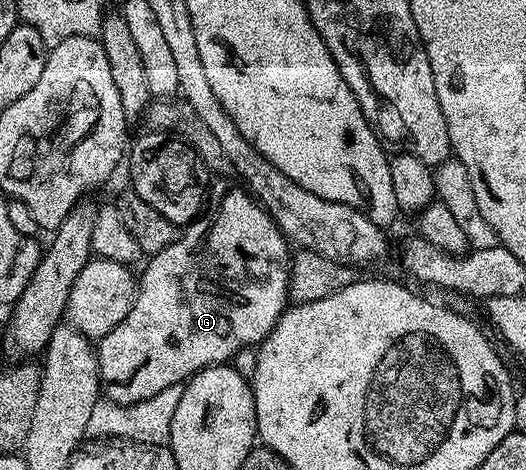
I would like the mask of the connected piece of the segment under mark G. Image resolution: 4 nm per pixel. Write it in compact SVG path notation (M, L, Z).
M235 186L226 188L213 201L212 208L210 208L210 203L207 210L203 212L202 217L187 224L176 242L170 244L166 249L162 249L158 254L151 256L147 260L148 264L146 264L147 262L143 264L143 267L145 266L144 272L139 272L136 300L130 309L130 313L126 313L124 320L114 329L110 329L110 333L106 333L106 337L99 340L98 343L100 385L103 398L114 401L115 403L137 403L143 399L154 397L154 393L162 393L162 389L170 389L170 385L184 383L189 377L200 372L203 367L215 367L217 365L227 364L235 358L241 347L255 348L259 345L271 333L277 318L283 315L289 306L288 269L290 266L290 244L278 229L276 222L260 206L259 202L243 186Z

